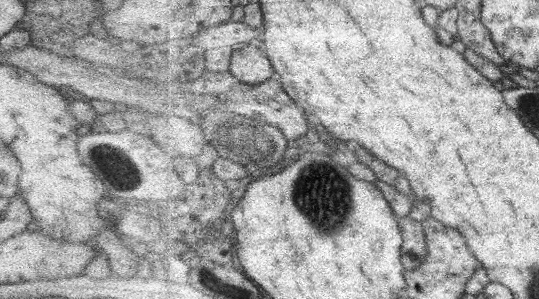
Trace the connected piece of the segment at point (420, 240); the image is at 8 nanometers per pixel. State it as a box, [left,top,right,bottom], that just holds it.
[399,216,428,271]

